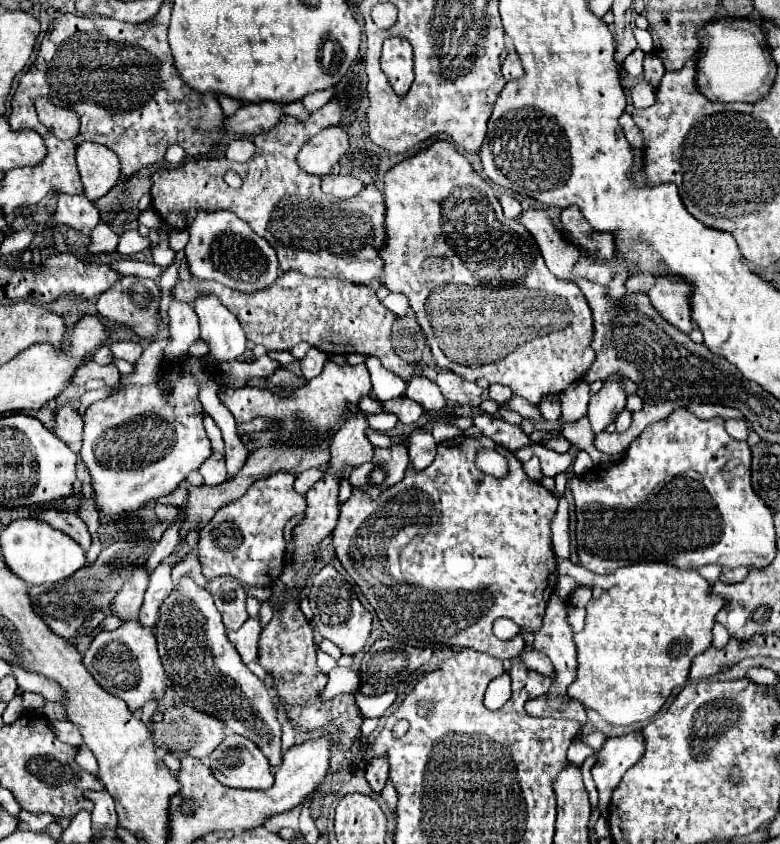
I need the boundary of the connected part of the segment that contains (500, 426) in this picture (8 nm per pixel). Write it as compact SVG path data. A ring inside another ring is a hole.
M482 413L482 415L474 415L472 421L482 431L482 435L490 437L496 445L502 445L510 451L518 451L524 445L530 445L528 435L518 425L510 425L504 419Z

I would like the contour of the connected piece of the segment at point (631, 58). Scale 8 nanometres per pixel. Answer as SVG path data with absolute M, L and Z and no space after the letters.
M634 49L624 61L624 71L628 75L632 75L632 77L642 75L642 61L644 61L644 51L642 49Z

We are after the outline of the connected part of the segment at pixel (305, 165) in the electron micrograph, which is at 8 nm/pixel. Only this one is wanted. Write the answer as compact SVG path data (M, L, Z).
M340 127L322 129L298 153L298 165L312 175L326 175L348 149L348 135Z

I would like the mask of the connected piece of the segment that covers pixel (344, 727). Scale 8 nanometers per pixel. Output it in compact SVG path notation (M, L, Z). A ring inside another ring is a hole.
M296 595L294 601L286 605L286 613L282 613L282 617L274 613L272 621L262 631L260 665L272 677L272 687L278 695L278 707L286 713L286 717L294 725L298 725L302 719L302 731L312 733L316 729L322 729L322 733L328 733L342 751L348 751L354 745L356 737L360 735L360 725L364 717L354 701L354 695L342 695L328 701L320 697L320 691L326 687L328 677L316 665L316 645L312 625L300 611L298 599L300 597Z

